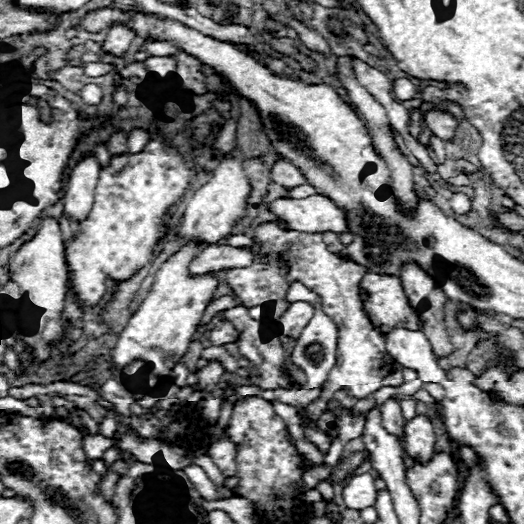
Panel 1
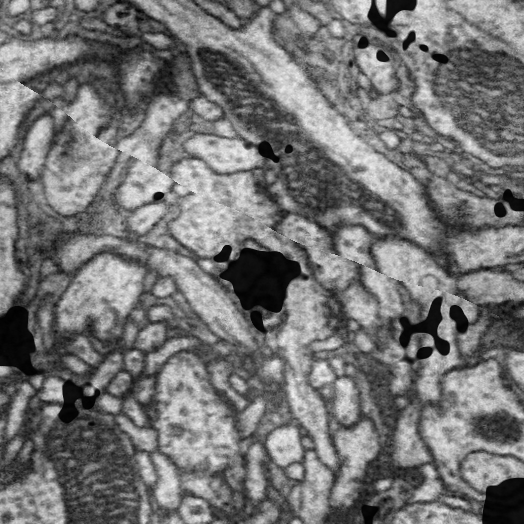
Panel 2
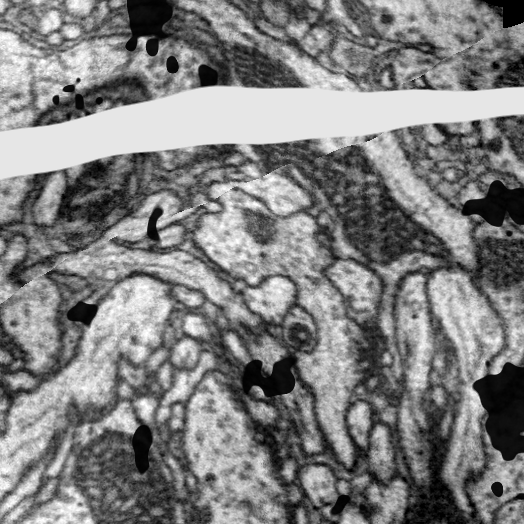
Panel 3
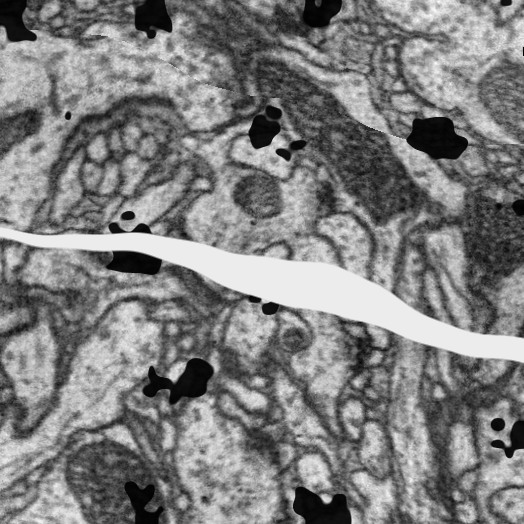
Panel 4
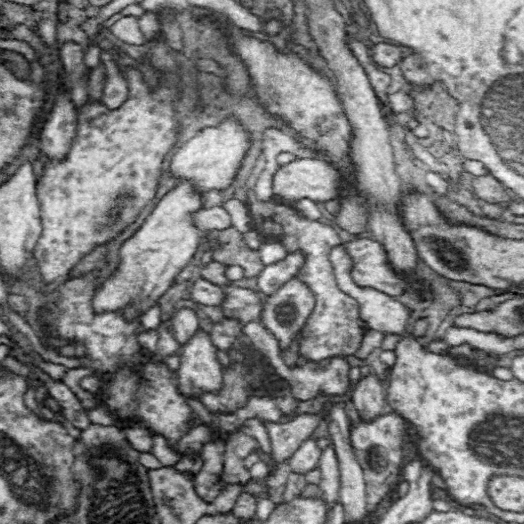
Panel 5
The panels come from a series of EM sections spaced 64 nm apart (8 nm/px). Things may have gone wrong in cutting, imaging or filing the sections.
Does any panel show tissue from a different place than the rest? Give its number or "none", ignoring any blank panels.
none

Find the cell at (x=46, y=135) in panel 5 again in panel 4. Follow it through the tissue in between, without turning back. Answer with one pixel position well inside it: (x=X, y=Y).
(x=69, y=190)

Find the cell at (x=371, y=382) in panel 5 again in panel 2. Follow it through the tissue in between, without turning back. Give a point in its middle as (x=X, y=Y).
(x=345, y=404)

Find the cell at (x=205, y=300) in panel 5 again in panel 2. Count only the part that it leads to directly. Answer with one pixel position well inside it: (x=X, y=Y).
(x=162, y=289)

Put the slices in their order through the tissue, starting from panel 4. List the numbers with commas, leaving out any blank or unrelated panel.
4, 3, 2, 1, 5

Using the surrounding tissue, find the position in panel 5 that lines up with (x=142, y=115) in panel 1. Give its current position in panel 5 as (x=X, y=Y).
(x=122, y=72)

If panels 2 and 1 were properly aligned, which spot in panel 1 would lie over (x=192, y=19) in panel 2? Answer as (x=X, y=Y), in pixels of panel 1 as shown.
(x=260, y=80)

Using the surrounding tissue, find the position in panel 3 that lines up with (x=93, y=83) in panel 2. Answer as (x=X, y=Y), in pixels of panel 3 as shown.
(x=126, y=87)

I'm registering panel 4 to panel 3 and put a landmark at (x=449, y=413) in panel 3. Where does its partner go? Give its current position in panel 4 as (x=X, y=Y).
(x=441, y=404)

